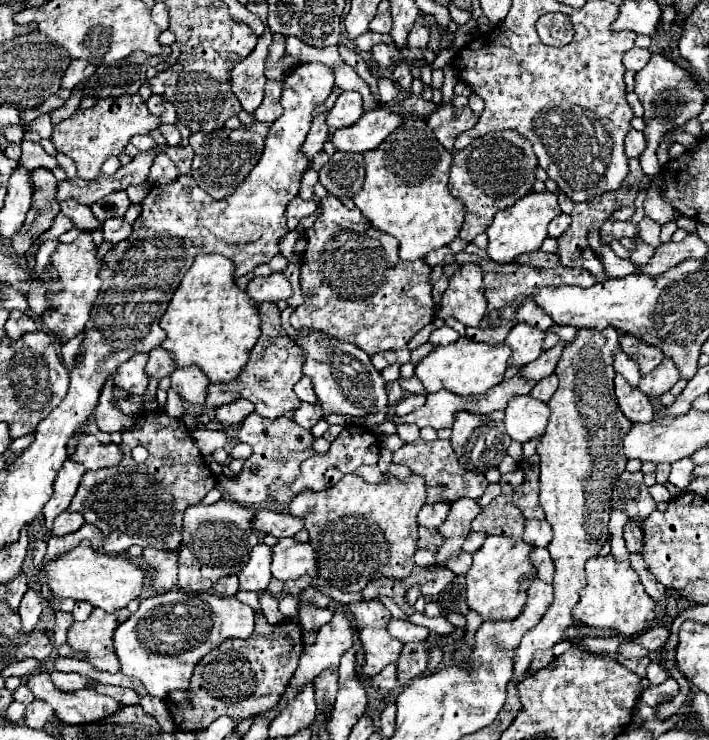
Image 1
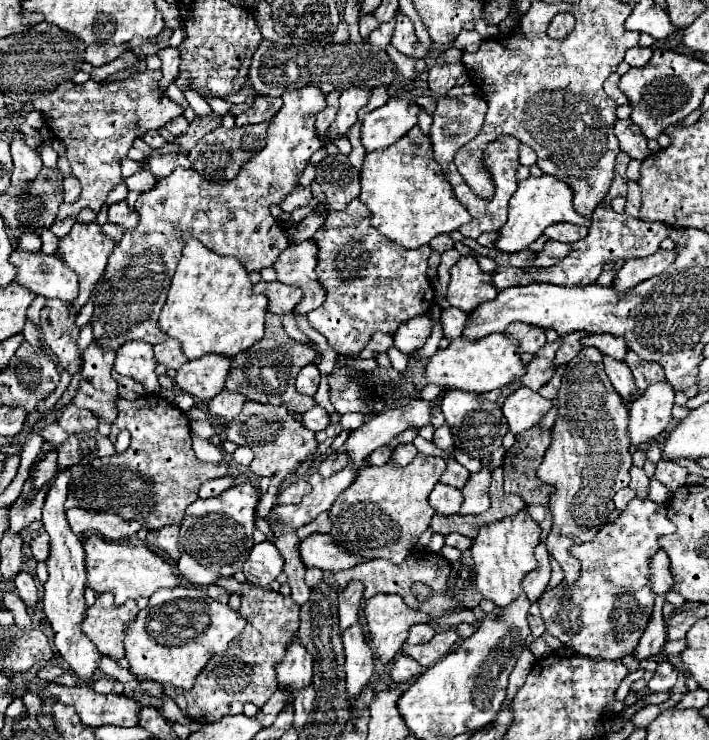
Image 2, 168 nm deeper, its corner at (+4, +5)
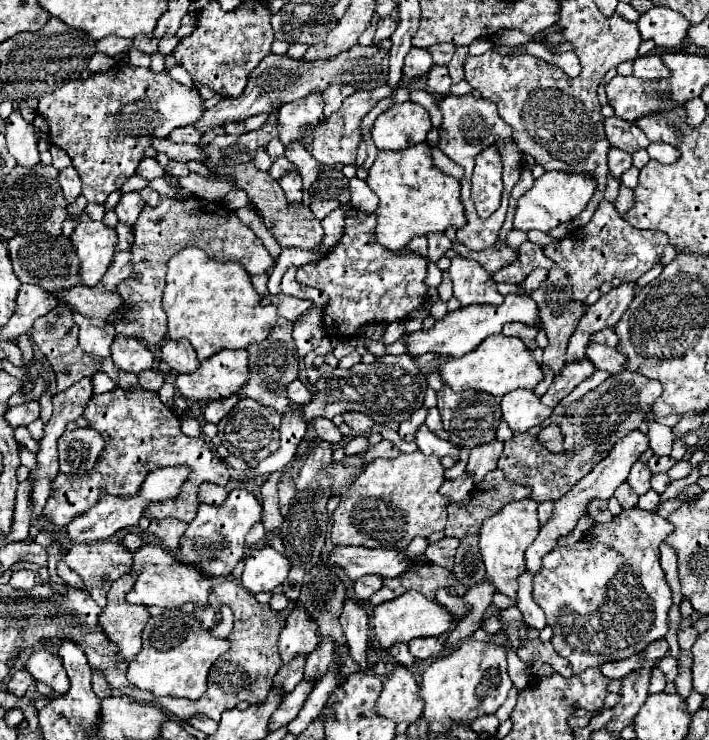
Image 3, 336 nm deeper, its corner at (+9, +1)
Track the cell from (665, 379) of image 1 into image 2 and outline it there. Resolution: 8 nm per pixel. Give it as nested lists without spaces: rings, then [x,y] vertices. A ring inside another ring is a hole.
[[[667,381],[651,383],[645,393],[629,405],[629,437],[631,447],[657,437],[671,423],[673,387]]]

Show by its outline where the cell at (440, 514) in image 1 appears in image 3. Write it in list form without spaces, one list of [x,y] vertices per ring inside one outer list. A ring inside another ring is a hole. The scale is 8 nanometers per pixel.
[[[464,473],[460,475],[458,479],[452,479],[452,481],[446,481],[442,487],[440,487],[440,493],[450,497],[452,501],[462,501],[470,489],[474,487],[474,481],[472,481],[472,475],[470,473]]]

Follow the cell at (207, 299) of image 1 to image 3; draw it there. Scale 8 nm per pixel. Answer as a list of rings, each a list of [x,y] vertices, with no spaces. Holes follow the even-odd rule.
[[[186,247],[180,255],[174,255],[168,263],[166,289],[164,289],[164,311],[168,315],[168,339],[188,339],[204,361],[222,349],[246,349],[252,343],[262,343],[270,329],[276,325],[276,307],[262,307],[262,297],[256,293],[250,281],[250,273],[236,261],[216,261],[198,247]]]

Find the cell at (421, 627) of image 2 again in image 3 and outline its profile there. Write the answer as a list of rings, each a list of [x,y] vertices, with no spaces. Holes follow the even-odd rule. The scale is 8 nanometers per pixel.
[[[438,637],[412,639],[408,645],[410,645],[410,653],[414,659],[428,659],[428,657],[434,657],[442,651],[442,641]]]

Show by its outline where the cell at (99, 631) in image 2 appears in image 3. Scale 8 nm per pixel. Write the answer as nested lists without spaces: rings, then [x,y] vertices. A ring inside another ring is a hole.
[[[136,573],[114,581],[108,591],[108,605],[100,615],[106,635],[118,645],[120,655],[128,661],[132,661],[142,649],[142,629],[150,619],[146,605],[130,605],[126,601],[126,591],[134,587],[134,581]]]

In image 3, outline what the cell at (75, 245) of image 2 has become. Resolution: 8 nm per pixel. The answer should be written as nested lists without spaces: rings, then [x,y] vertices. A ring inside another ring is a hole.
[[[82,213],[72,233],[72,243],[80,259],[80,279],[84,285],[94,287],[112,261],[118,235],[102,221],[90,221],[88,215]]]

